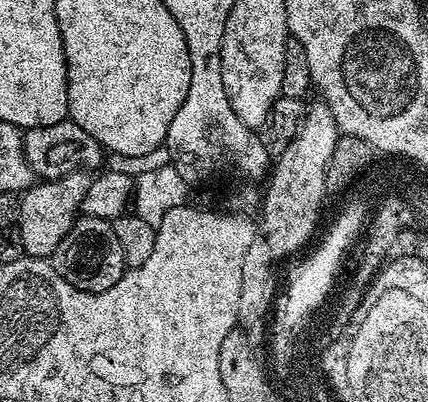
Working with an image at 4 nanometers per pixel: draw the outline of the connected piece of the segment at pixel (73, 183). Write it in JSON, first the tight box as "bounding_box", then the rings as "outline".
{"bounding_box":[19,171,92,259],"outline":[[[87,171],[70,173],[64,177],[53,177],[40,180],[31,186],[19,197],[19,206],[21,207],[21,243],[23,244],[24,254],[28,257],[37,257],[40,259],[49,259],[53,251],[57,251],[57,243],[69,235],[73,223],[80,216],[85,199],[85,191],[89,191],[89,183],[92,174]]]}

